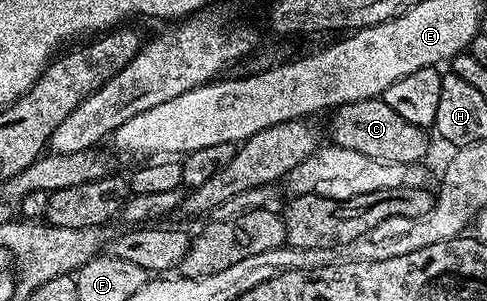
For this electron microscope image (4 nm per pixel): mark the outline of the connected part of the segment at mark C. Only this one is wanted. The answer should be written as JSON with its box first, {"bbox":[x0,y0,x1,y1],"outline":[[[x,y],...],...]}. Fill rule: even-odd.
{"bbox":[331,97,428,164],"outline":[[[383,97],[358,100],[354,104],[335,107],[331,111],[332,138],[335,145],[342,148],[354,148],[354,152],[362,152],[362,156],[374,156],[374,160],[398,160],[398,164],[410,164],[411,162],[423,163],[428,154],[428,138],[425,127],[410,124],[410,120],[402,120],[390,104],[386,104]]]}

